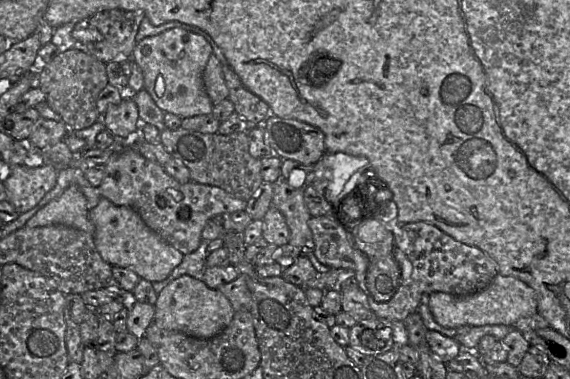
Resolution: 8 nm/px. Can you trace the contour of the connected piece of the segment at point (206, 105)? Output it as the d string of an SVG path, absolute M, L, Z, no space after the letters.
M171 28L136 43L131 60L141 68L144 90L156 105L162 111L184 119L212 113L214 105L203 83L203 72L212 53L211 45L203 36L181 28Z

